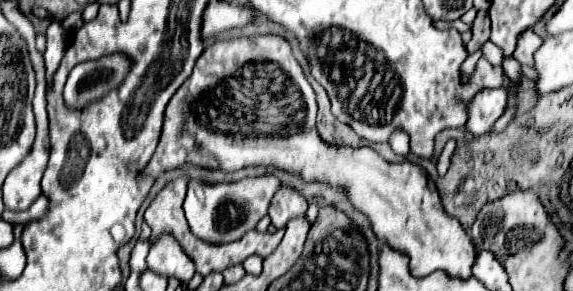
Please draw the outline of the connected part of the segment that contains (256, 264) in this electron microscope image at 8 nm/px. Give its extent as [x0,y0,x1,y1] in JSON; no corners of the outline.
[243,255,263,275]

